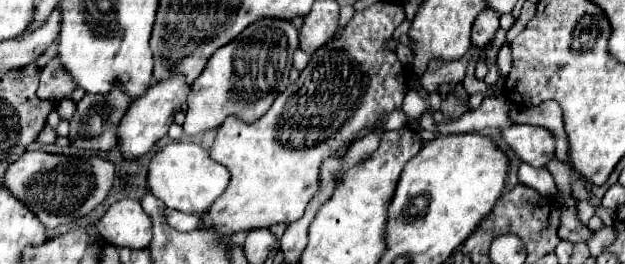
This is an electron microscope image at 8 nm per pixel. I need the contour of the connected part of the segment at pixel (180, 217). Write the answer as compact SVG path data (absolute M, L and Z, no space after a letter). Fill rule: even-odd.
M167 208L165 216L167 216L167 224L179 232L191 232L191 230L197 230L203 226L203 218L195 216L195 214L183 214L179 210L175 212L175 210Z

